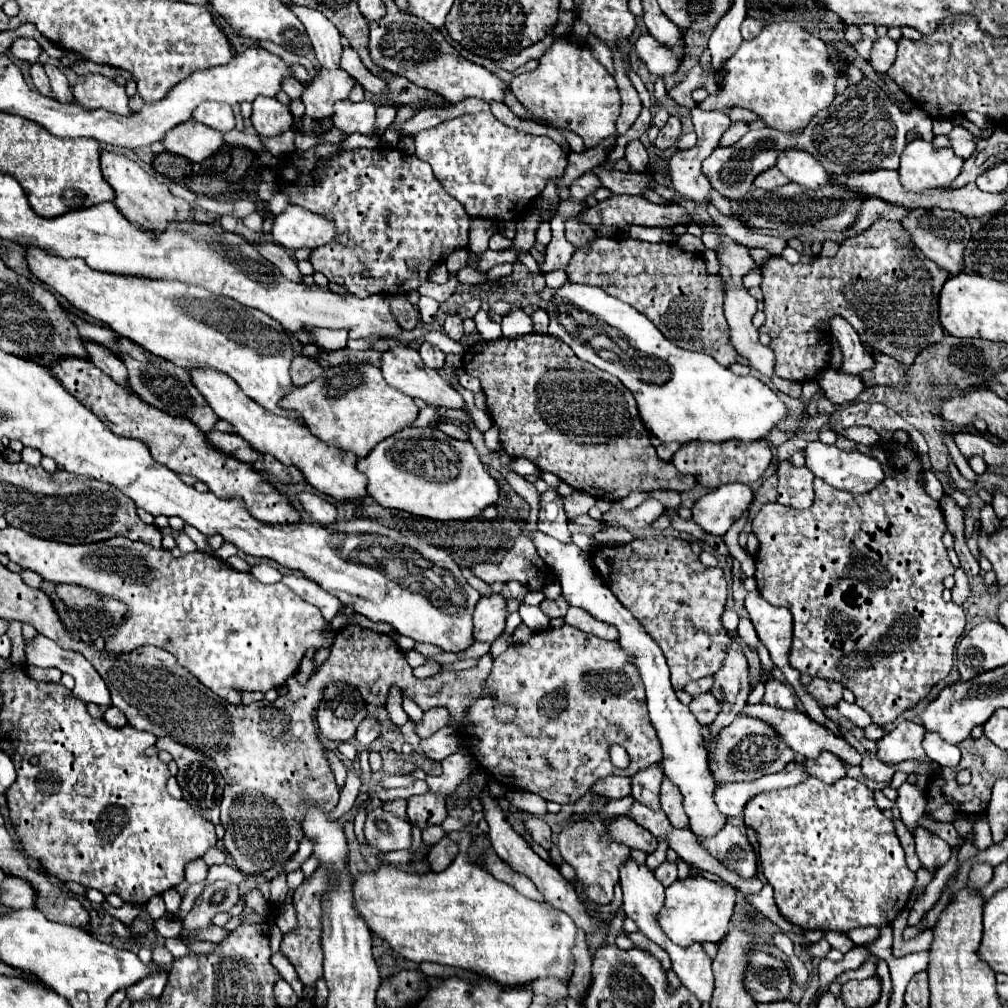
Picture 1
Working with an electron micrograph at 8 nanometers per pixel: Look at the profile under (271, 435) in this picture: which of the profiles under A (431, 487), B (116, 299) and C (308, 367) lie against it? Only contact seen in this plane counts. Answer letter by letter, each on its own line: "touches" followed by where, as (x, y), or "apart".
A: touches (363, 474)
B: touches (244, 392)
C: apart

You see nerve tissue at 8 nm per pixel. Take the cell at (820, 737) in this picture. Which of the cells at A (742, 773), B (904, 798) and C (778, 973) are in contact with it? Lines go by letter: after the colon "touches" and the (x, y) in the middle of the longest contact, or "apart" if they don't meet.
A: touches (773, 729)
B: apart
C: apart

